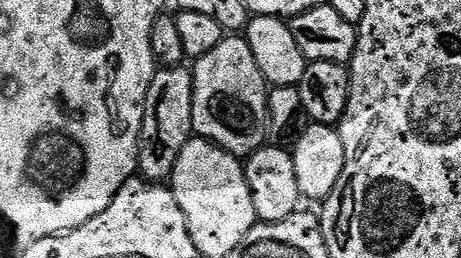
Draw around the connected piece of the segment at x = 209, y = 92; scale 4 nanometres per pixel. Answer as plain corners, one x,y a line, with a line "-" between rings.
226,35
207,55
192,62
193,131
238,159
247,159
269,137
269,89
244,36

